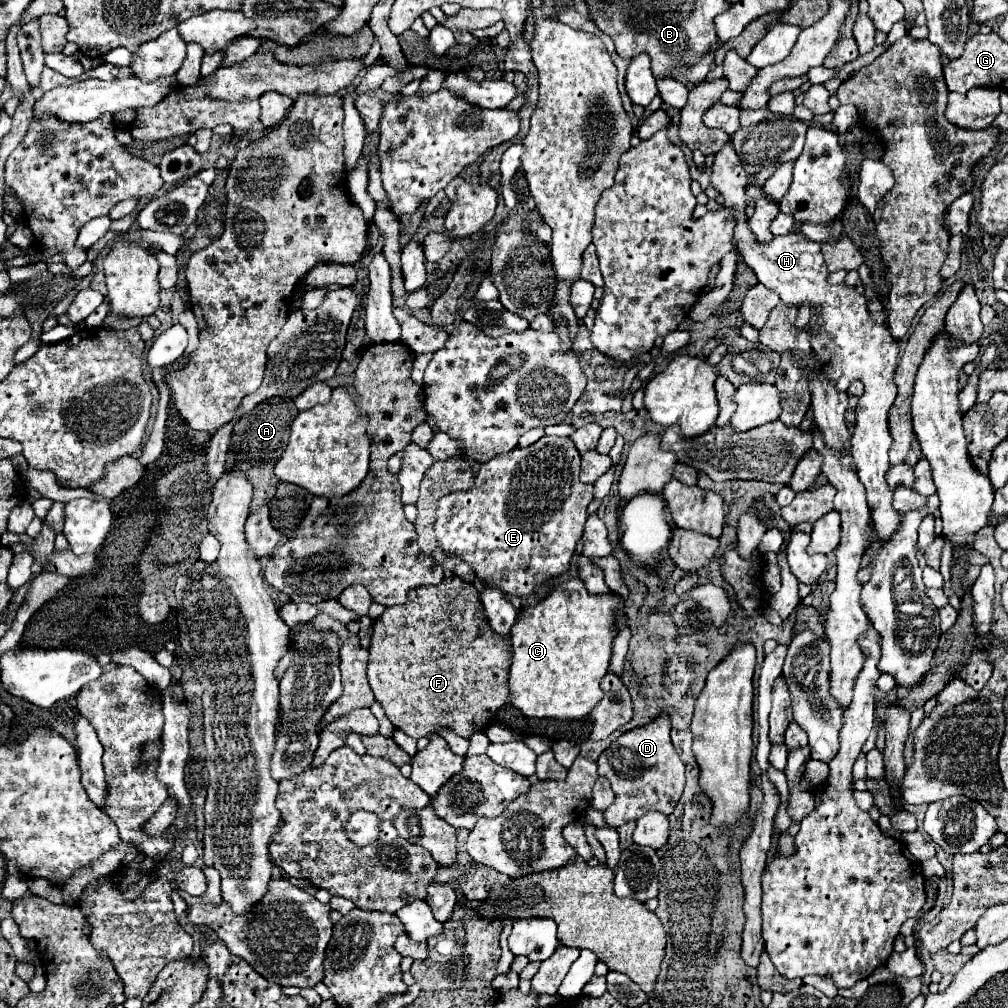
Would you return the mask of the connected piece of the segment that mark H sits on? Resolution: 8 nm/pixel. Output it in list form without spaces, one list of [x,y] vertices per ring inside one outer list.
[[[728,140],[720,152],[714,156],[712,164],[712,186],[724,196],[724,208],[736,208],[736,232],[734,240],[738,244],[738,252],[744,262],[754,270],[758,282],[778,292],[784,304],[802,308],[804,302],[810,306],[810,322],[806,324],[806,332],[810,336],[812,352],[818,360],[820,372],[828,376],[828,380],[838,388],[846,390],[850,380],[860,380],[864,384],[866,396],[860,396],[856,408],[856,428],[850,438],[850,454],[854,466],[858,470],[860,482],[868,492],[868,506],[872,510],[872,520],[878,536],[888,540],[900,522],[900,512],[892,508],[892,490],[886,486],[884,474],[888,472],[888,450],[892,444],[888,432],[888,410],[896,398],[894,386],[894,370],[900,352],[900,342],[890,334],[886,324],[876,324],[868,310],[868,300],[854,286],[846,286],[844,282],[834,286],[828,282],[828,266],[824,264],[824,256],[820,252],[820,244],[808,240],[800,232],[792,232],[786,236],[776,236],[770,244],[758,244],[754,234],[746,224],[746,178],[740,158],[736,156],[732,142]]]

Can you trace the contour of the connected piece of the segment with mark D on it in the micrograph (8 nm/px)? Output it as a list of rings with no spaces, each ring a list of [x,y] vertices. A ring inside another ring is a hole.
[[[660,716],[654,722],[634,728],[614,740],[598,758],[598,774],[608,778],[614,790],[614,802],[604,810],[608,826],[618,828],[628,820],[638,820],[650,810],[670,814],[684,788],[684,762],[670,742],[670,720]]]

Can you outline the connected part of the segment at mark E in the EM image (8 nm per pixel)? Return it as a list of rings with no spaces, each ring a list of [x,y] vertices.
[[[542,436],[536,444],[528,446],[528,448],[514,448],[512,452],[506,452],[506,454],[500,454],[500,456],[494,456],[492,460],[484,462],[474,478],[474,486],[470,490],[464,490],[464,492],[452,492],[452,494],[446,494],[438,500],[438,508],[436,508],[436,520],[434,520],[434,534],[436,534],[436,540],[440,544],[440,548],[448,554],[448,556],[456,556],[460,560],[464,560],[466,564],[470,564],[476,572],[476,576],[486,584],[486,586],[494,586],[498,588],[500,592],[504,594],[510,594],[510,596],[530,596],[534,590],[538,590],[540,586],[544,586],[544,582],[548,582],[550,578],[560,578],[562,574],[568,572],[570,568],[570,560],[574,556],[574,550],[576,550],[576,544],[578,540],[582,538],[582,530],[584,530],[584,524],[586,524],[586,518],[588,518],[588,504],[592,502],[592,486],[590,484],[582,484],[580,478],[580,454],[574,446],[574,442],[570,438],[558,438],[558,436]]]

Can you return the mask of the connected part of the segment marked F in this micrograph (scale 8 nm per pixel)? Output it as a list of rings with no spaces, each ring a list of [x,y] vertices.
[[[454,576],[442,580],[438,586],[412,590],[406,604],[386,608],[386,612],[374,622],[368,682],[388,720],[414,740],[430,736],[436,726],[452,728],[458,736],[468,738],[472,732],[484,732],[496,718],[498,708],[508,702],[510,658],[510,638],[496,636],[490,630],[474,584],[462,582],[458,576]]]

